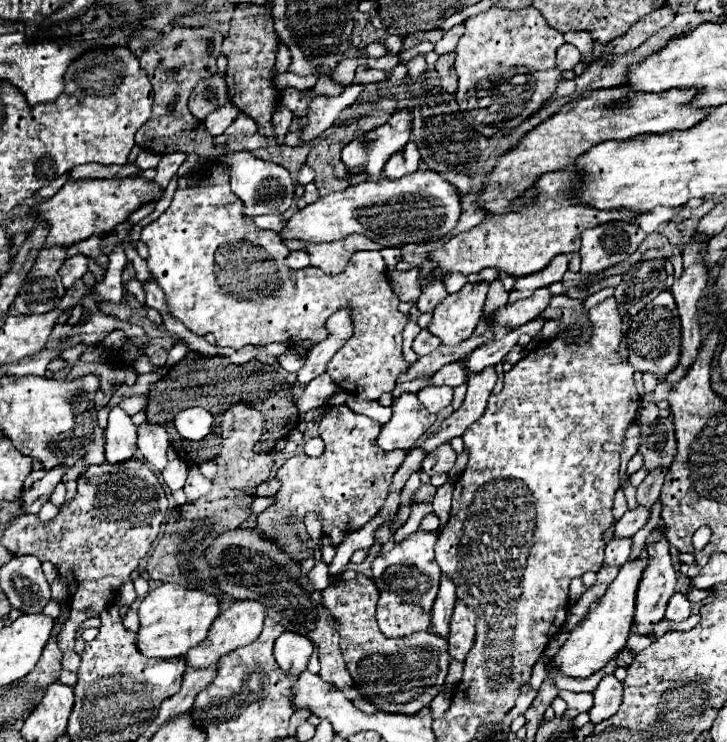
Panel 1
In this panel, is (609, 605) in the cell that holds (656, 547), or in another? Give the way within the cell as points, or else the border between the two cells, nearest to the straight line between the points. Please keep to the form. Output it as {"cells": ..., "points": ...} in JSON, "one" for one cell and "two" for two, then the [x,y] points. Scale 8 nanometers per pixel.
{"cells":"two","points":[[634,625],[634,614],[636,609],[636,592],[638,591],[639,581],[642,579],[643,571],[647,566],[647,556],[646,551],[644,550]]}

